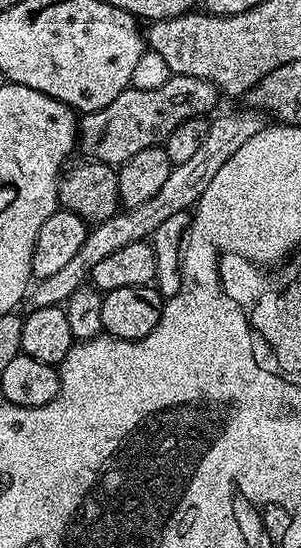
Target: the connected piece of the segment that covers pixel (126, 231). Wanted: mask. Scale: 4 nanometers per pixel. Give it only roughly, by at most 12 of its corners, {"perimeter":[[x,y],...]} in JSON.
{"perimeter":[[266,112],[210,121],[161,190],[88,231],[57,274],[35,280],[31,308],[66,305],[93,266],[194,209],[213,174],[269,126]]}

